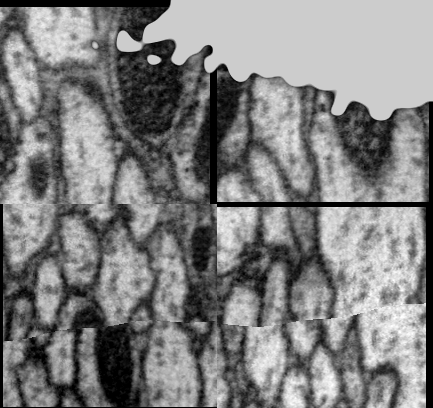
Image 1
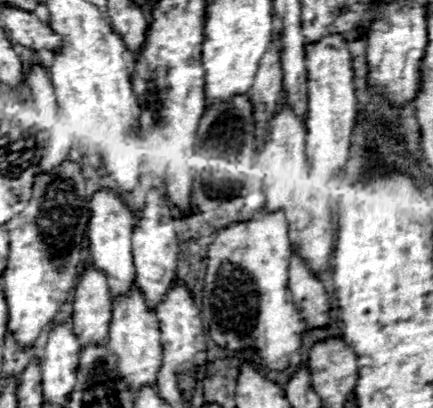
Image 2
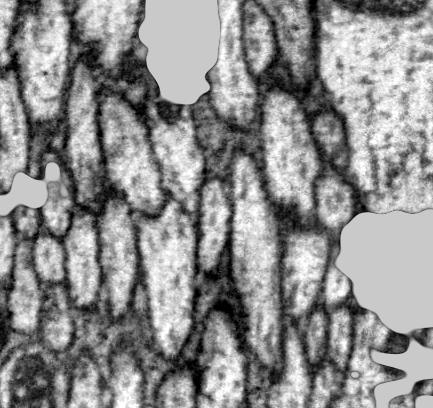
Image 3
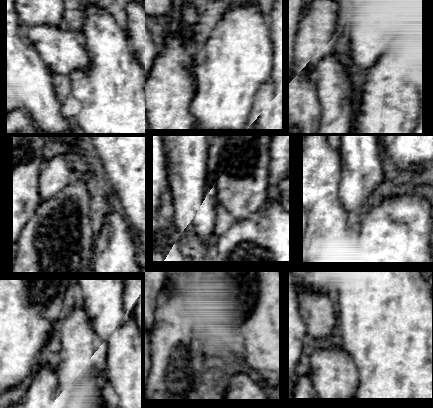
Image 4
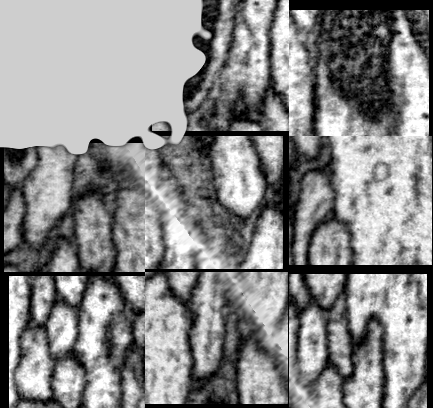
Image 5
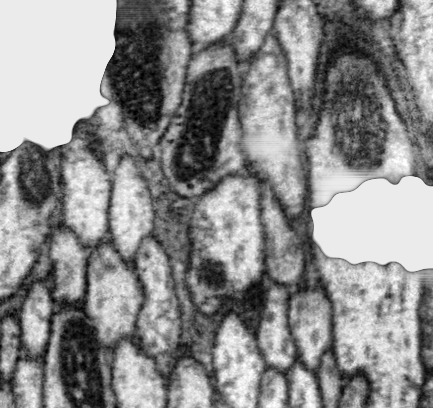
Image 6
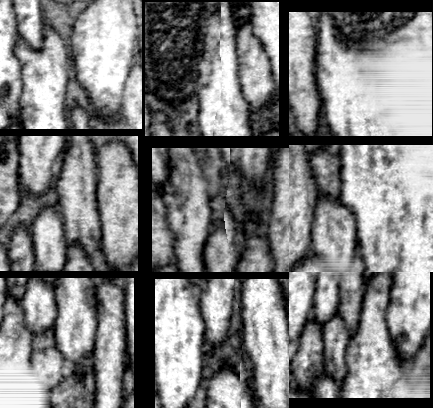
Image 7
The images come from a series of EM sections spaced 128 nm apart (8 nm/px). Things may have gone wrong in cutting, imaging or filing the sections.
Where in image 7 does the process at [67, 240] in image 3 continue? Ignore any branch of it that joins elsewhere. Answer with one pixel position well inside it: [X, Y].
[76, 326]

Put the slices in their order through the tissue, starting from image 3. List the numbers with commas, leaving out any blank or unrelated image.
3, 7, 5, 1, 6, 2, 4

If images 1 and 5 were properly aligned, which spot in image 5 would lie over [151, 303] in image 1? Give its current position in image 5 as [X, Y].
[163, 303]

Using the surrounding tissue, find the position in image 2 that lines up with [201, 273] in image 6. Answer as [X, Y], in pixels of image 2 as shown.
[227, 290]

